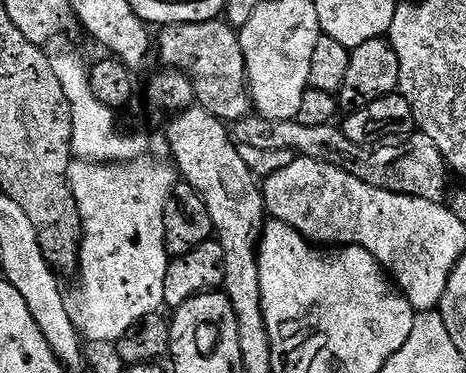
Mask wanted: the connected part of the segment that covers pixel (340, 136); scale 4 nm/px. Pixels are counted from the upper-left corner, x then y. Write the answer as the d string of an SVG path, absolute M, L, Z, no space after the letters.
M249 114L235 121L230 131L232 139L239 146L251 146L258 150L290 150L305 160L321 160L330 166L338 166L346 170L346 174L354 174L354 178L378 190L422 198L435 204L441 203L450 192L448 163L438 146L434 146L429 136L419 130L410 136L393 138L379 144L359 144L350 142L343 127L335 123L302 126L297 120L275 120L259 114Z

